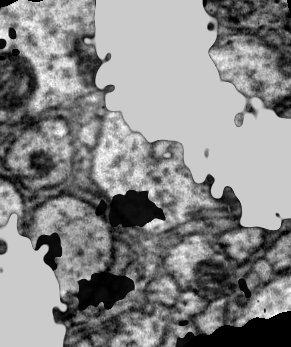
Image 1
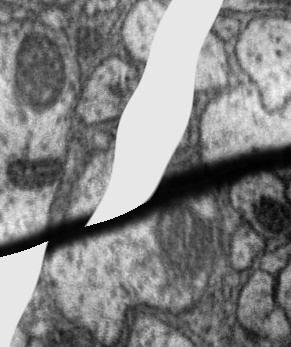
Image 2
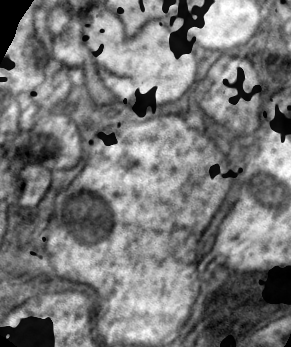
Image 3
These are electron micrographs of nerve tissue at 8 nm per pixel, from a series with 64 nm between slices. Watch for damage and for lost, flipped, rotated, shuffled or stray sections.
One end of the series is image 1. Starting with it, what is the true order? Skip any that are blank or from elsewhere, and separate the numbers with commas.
1, 2, 3

